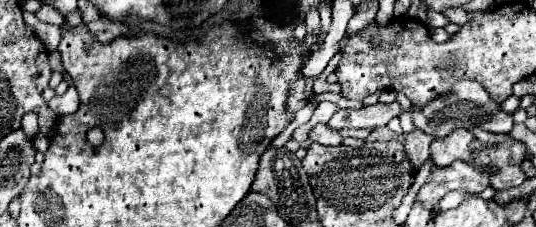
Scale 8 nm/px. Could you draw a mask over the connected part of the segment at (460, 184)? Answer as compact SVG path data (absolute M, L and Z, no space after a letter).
M453 162L447 168L433 168L427 182L421 186L415 202L423 208L433 210L439 200L451 190L465 190L465 192L481 192L489 186L489 174L475 170L467 162Z

